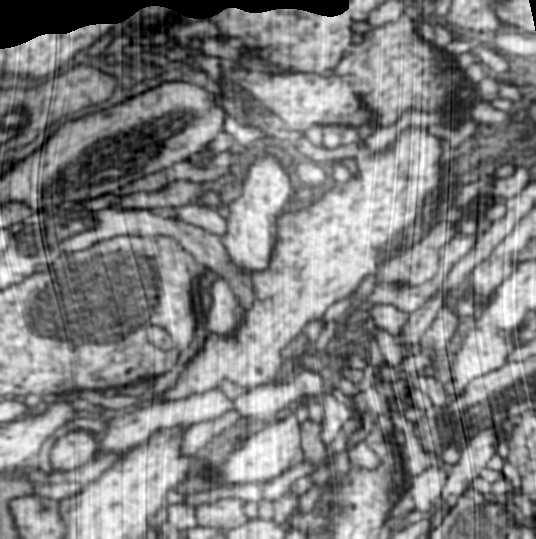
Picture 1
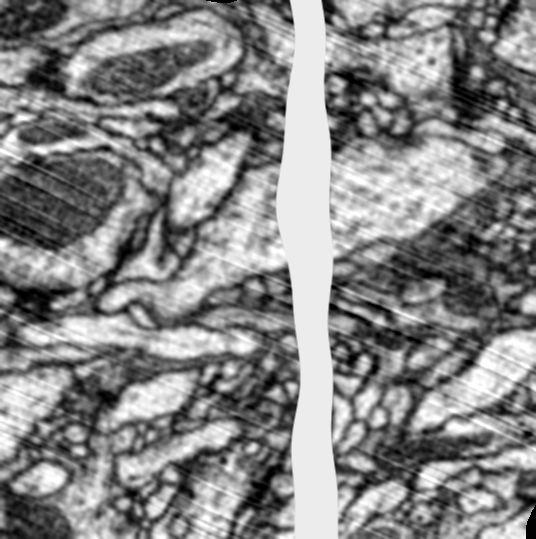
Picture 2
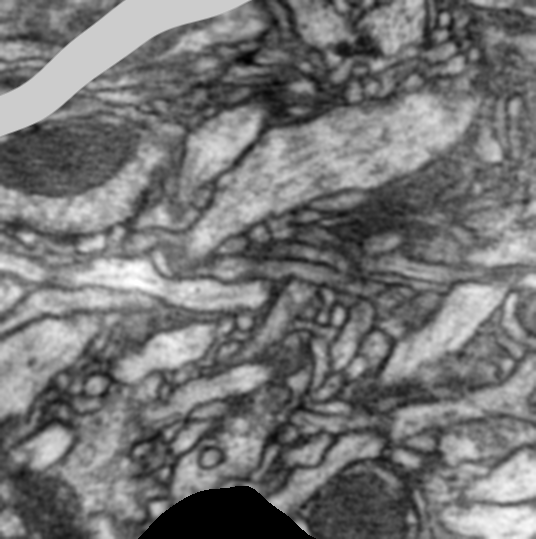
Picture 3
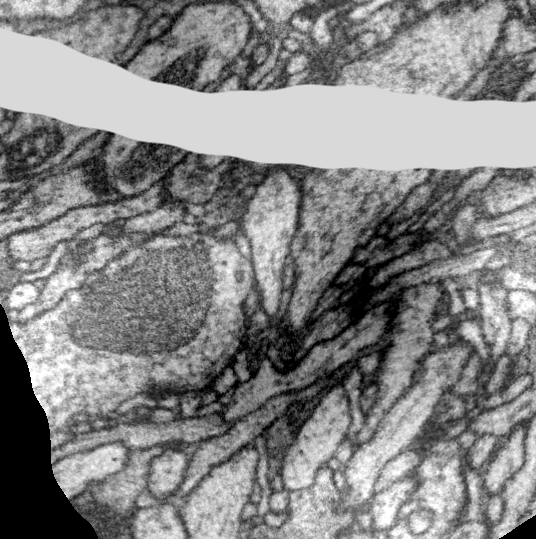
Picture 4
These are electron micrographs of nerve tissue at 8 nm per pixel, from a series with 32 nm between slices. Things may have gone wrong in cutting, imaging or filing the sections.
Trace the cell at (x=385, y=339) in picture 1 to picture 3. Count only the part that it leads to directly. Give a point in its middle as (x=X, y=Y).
(x=339, y=316)

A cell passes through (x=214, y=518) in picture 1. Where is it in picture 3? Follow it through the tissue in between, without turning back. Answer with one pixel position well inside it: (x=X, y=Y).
(x=92, y=478)

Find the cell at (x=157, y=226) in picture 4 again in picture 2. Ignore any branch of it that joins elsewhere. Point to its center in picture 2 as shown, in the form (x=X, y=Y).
(x=135, y=129)

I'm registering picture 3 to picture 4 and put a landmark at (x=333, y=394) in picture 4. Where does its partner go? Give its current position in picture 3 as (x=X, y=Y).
(x=202, y=328)

